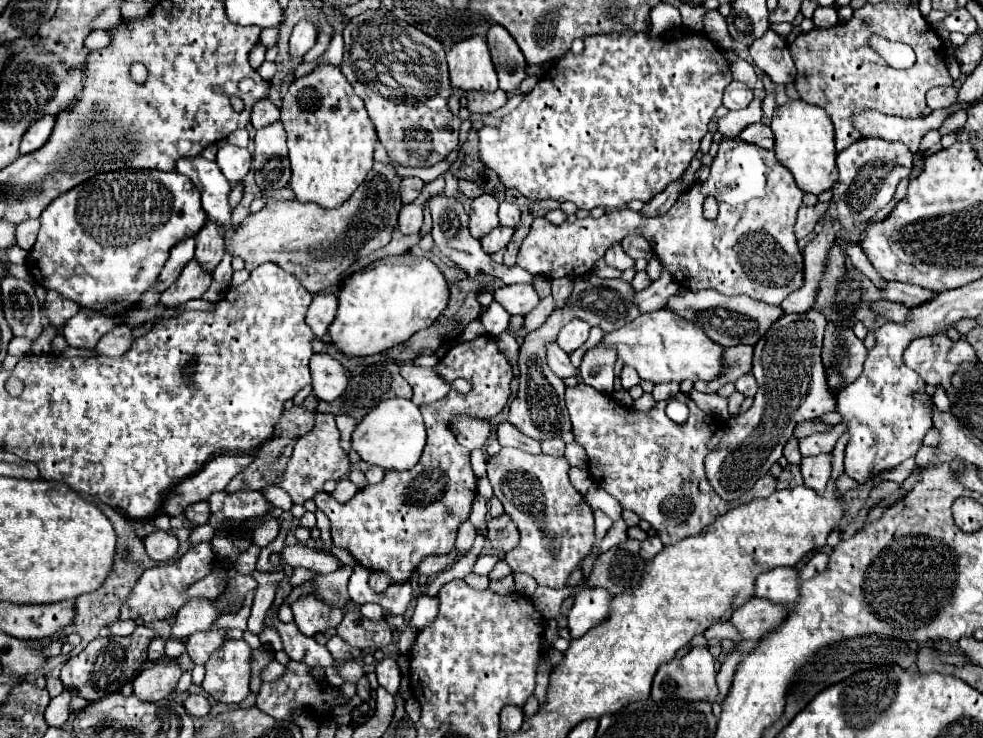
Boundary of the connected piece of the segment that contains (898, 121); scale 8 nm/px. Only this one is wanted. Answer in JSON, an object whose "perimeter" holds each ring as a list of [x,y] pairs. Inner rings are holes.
{"perimeter":[[[875,109],[861,111],[853,115],[853,127],[861,133],[861,137],[875,137],[875,139],[887,139],[887,141],[899,141],[909,147],[909,151],[919,151],[921,137],[931,131],[939,129],[943,119],[949,115],[947,109],[933,111],[927,117],[917,119],[903,119],[903,117],[891,117],[885,113],[879,113]]]}

